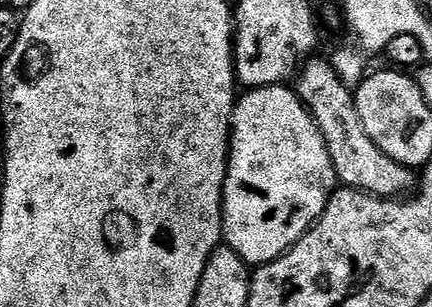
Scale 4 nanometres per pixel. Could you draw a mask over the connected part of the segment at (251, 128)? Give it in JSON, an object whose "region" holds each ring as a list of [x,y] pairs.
{"region":[[[291,86],[257,87],[245,90],[237,98],[230,120],[228,173],[224,176],[222,239],[244,263],[257,268],[286,254],[320,220],[337,187],[326,141]]]}

